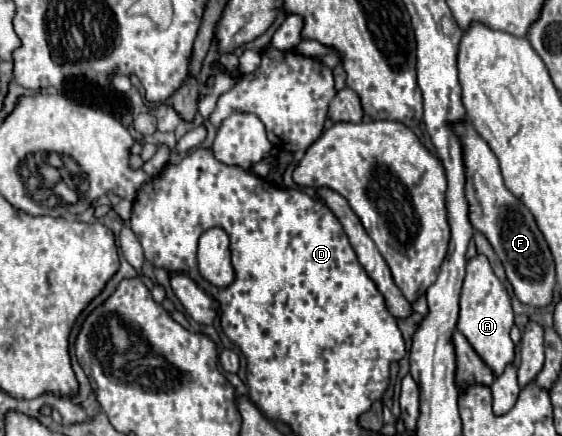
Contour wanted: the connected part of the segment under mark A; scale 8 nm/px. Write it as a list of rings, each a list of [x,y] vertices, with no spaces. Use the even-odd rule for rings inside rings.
[[[484,254],[472,256],[466,264],[466,278],[460,296],[458,330],[468,338],[472,348],[480,354],[480,358],[492,368],[496,376],[506,368],[506,364],[514,362],[514,342],[508,336],[512,326],[514,326],[514,310],[504,282],[498,280]]]

